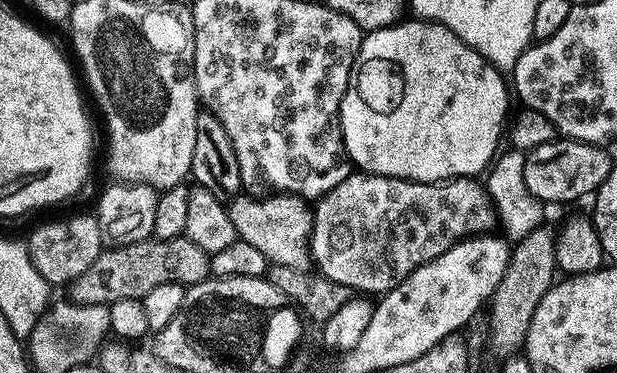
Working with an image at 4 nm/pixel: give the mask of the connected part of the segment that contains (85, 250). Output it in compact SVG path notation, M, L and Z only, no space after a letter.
M92 212L65 217L62 221L45 221L34 227L33 234L27 237L27 244L31 263L50 287L65 287L79 279L79 275L95 263L103 248L101 227Z

